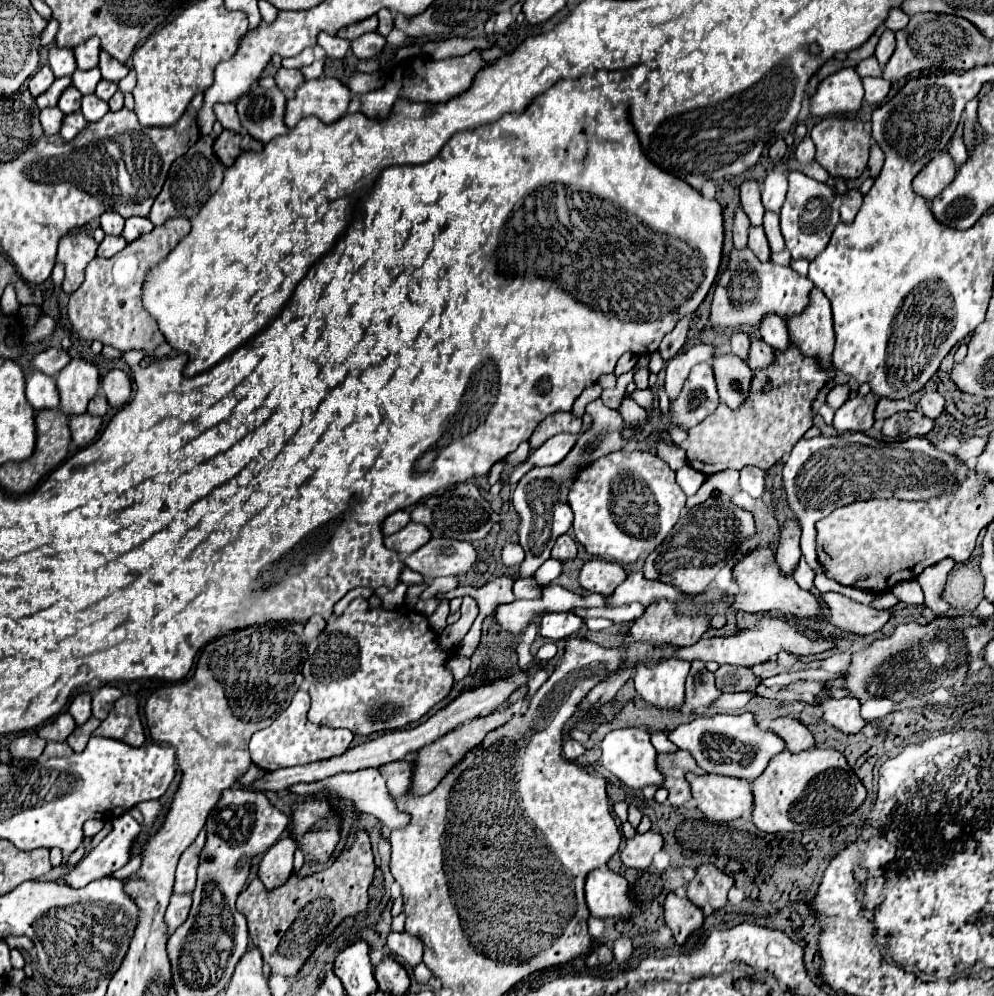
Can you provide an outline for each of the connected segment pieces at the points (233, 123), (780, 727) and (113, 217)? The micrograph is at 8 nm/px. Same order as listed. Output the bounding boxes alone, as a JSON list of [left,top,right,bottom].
[[214,103,242,133],[768,717,814,753],[100,211,124,235]]

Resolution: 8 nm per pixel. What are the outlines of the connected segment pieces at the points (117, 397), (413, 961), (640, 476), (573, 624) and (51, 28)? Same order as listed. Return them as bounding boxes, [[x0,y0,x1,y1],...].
[[102,369,130,407],[388,931,422,967],[566,449,686,563],[540,613,586,639],[40,19,58,47]]

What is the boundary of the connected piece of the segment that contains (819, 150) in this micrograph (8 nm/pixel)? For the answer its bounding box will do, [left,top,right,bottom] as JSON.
[810,117,872,181]

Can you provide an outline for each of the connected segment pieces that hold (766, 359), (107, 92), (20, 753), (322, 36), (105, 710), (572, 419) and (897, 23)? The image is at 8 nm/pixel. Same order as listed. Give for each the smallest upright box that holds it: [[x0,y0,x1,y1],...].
[[748,337,774,369],[96,81,118,101],[10,733,46,759],[318,33,350,59],[92,685,122,719],[530,413,582,449],[884,9,910,33]]

